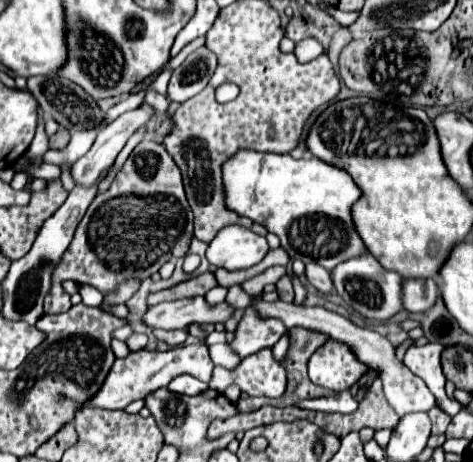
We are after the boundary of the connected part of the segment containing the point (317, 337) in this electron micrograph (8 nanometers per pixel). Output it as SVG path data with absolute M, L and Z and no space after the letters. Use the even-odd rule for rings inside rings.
M299 326L289 329L290 346L281 361L286 369L288 385L284 399L286 405L296 405L302 399L330 395L330 389L318 387L308 379L308 361L312 354L323 345L329 335L310 331Z

